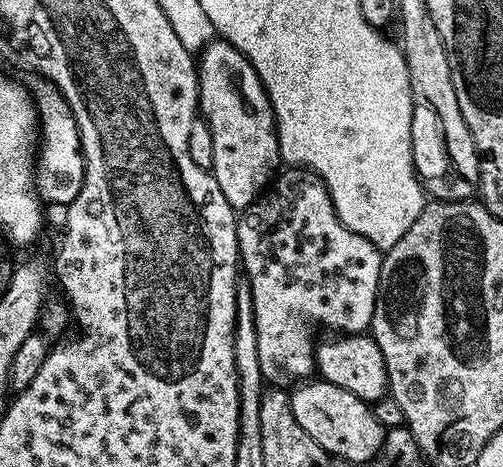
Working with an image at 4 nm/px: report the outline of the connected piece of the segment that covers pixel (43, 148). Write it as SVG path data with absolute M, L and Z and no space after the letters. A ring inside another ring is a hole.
M47 79L31 82L30 92L38 110L38 133L42 140L34 162L34 184L41 202L67 207L78 195L84 182L84 153L80 149L80 136L76 120L64 97Z

